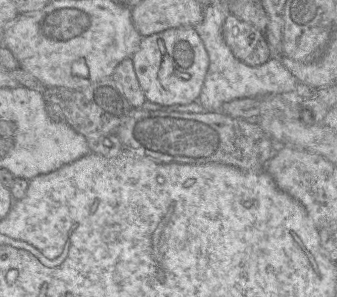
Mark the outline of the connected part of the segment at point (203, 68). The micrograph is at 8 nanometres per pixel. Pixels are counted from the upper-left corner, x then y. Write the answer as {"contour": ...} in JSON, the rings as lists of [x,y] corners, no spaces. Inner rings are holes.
{"contour":[[[194,27],[171,28],[143,37],[132,59],[146,100],[171,106],[187,105],[199,98],[209,67],[209,56]]]}

